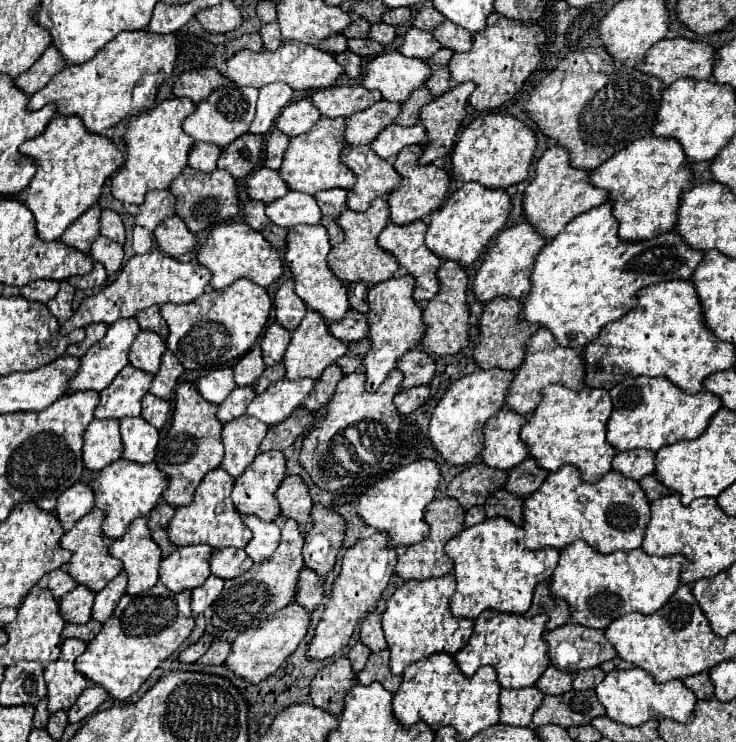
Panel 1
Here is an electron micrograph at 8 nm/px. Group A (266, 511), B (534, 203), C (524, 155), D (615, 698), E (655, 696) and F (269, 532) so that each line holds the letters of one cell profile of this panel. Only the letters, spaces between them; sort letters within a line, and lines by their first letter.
A
B
C
D E
F

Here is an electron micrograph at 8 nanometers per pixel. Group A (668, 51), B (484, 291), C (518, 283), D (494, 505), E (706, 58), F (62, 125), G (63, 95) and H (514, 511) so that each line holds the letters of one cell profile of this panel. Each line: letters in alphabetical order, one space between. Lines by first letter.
A E
B C
D H
F
G

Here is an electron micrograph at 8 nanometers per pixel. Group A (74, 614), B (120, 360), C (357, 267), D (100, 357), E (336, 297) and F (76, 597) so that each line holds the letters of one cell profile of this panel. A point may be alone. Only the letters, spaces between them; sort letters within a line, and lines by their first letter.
A F
B D
C
E

